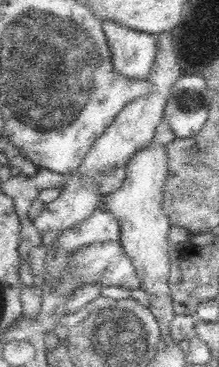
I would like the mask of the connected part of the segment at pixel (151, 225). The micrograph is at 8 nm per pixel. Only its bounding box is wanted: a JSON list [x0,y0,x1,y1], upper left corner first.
[101,142,176,346]

